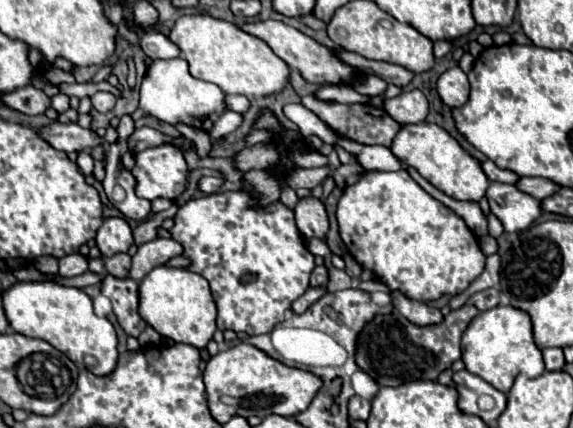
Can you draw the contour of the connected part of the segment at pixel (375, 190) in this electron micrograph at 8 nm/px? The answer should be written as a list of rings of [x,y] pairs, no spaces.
[[[406,170],[364,172],[364,176],[354,186],[348,186],[344,190],[338,202],[336,216],[340,224],[340,236],[356,262],[366,270],[372,270],[376,280],[386,282],[390,290],[402,290],[402,294],[406,294],[408,298],[430,302],[438,300],[444,294],[460,294],[484,270],[486,256],[480,252],[478,240],[466,226],[466,222],[448,206],[424,192]]]

